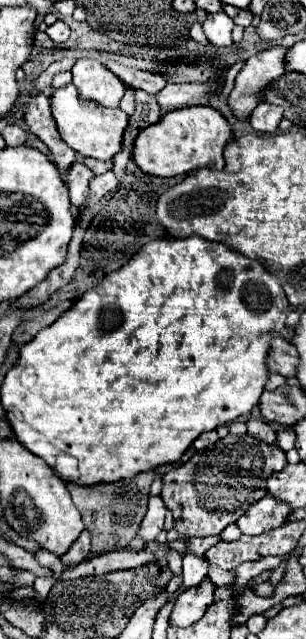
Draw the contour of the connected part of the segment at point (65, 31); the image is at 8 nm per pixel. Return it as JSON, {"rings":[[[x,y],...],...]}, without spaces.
{"rings":[[[57,20],[55,24],[51,24],[49,28],[47,28],[47,34],[49,34],[49,38],[53,40],[53,42],[65,42],[67,38],[69,38],[69,26],[63,22],[63,20]]]}

